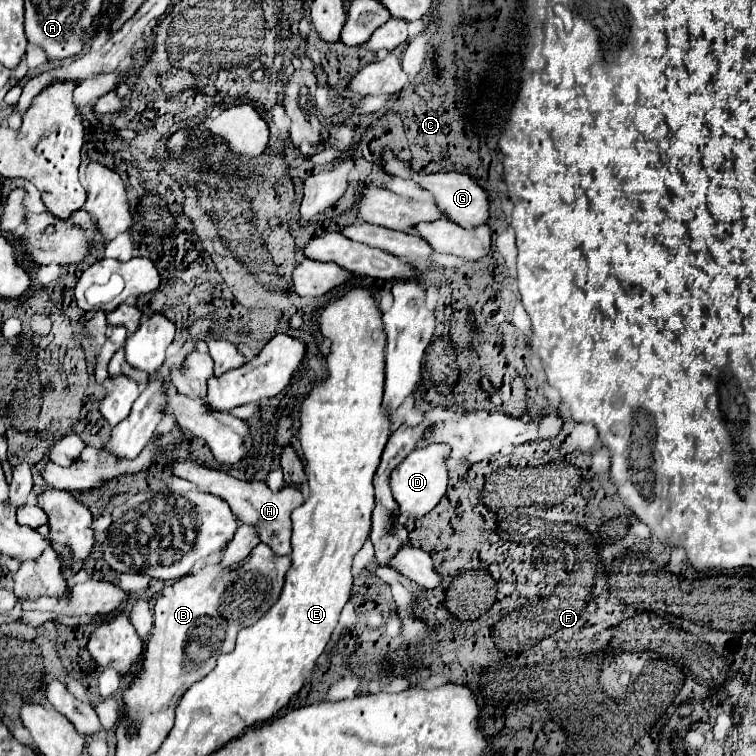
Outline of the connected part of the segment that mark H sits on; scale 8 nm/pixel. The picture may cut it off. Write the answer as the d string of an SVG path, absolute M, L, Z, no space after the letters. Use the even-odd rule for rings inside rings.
M193 461L173 463L173 473L177 477L193 481L193 483L201 485L205 491L225 499L229 503L231 511L241 519L241 523L245 523L249 527L255 527L261 543L269 545L275 553L279 553L279 555L289 555L291 553L291 533L293 533L291 511L299 505L303 505L303 501L305 501L305 497L301 495L301 491L297 487L287 485L279 491L271 491L265 481L241 481L241 479L235 479L235 477L223 473L223 471L197 465Z

